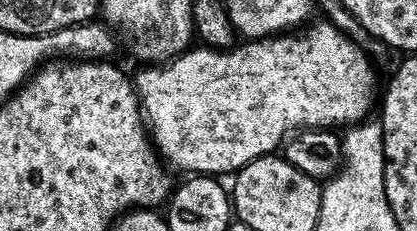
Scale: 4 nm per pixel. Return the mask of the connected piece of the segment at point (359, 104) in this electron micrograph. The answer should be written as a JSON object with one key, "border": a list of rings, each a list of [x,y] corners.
{"border":[[[318,21],[310,22],[308,26],[304,28],[304,31],[306,30],[305,35],[297,35],[301,33],[282,33],[267,39],[241,41],[228,49],[197,45],[197,48],[194,46],[192,49],[186,49],[182,51],[180,55],[162,62],[160,65],[146,66],[149,67],[146,71],[141,71],[138,75],[135,75],[137,98],[141,101],[143,118],[147,124],[147,130],[152,138],[158,156],[160,156],[170,168],[178,167],[179,170],[187,171],[185,173],[192,173],[194,176],[207,175],[224,177],[223,175],[225,174],[228,176],[230,173],[240,171],[242,167],[247,166],[251,161],[255,161],[259,157],[274,154],[274,152],[282,146],[286,136],[296,132],[298,129],[308,129],[310,127],[341,129],[346,125],[368,120],[370,118],[369,110],[371,110],[372,107],[374,110],[375,107],[375,99],[373,103],[372,61],[365,56],[364,49],[353,40],[353,37],[346,34],[346,32],[341,31],[340,28],[331,22],[317,22]]]}

